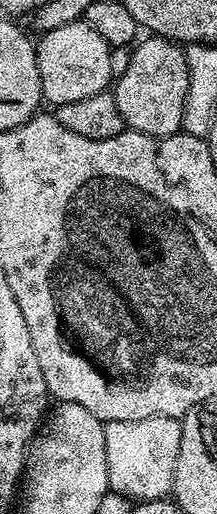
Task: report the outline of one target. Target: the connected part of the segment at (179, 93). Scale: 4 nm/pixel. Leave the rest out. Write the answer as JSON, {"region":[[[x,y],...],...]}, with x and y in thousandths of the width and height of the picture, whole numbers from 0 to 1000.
{"region":[[[687,68],[677,76],[650,76],[608,93],[599,128],[567,134],[530,158],[544,222],[562,222],[604,255],[696,265],[802,265],[848,247],[848,208],[866,189],[876,142],[848,93],[806,78],[760,78],[747,70]]]}

